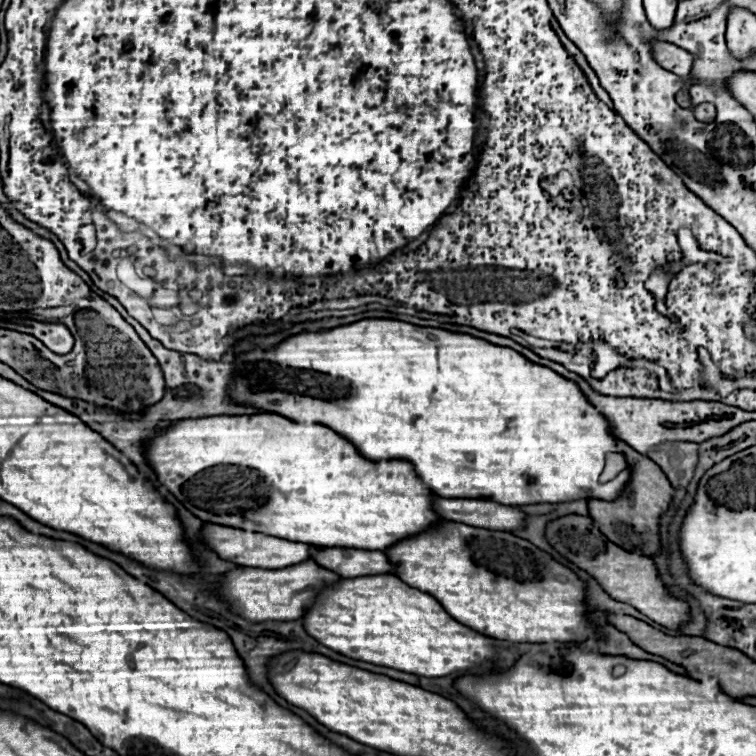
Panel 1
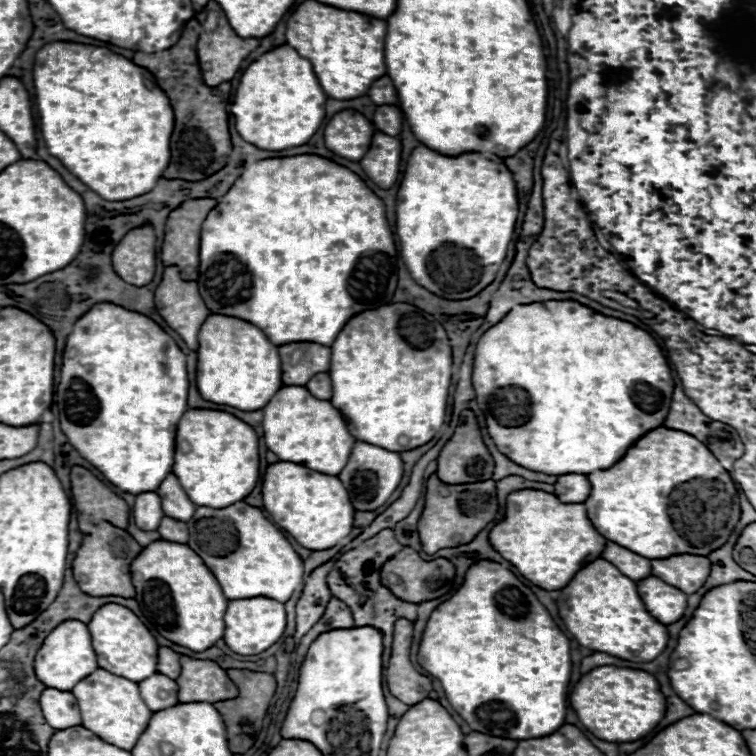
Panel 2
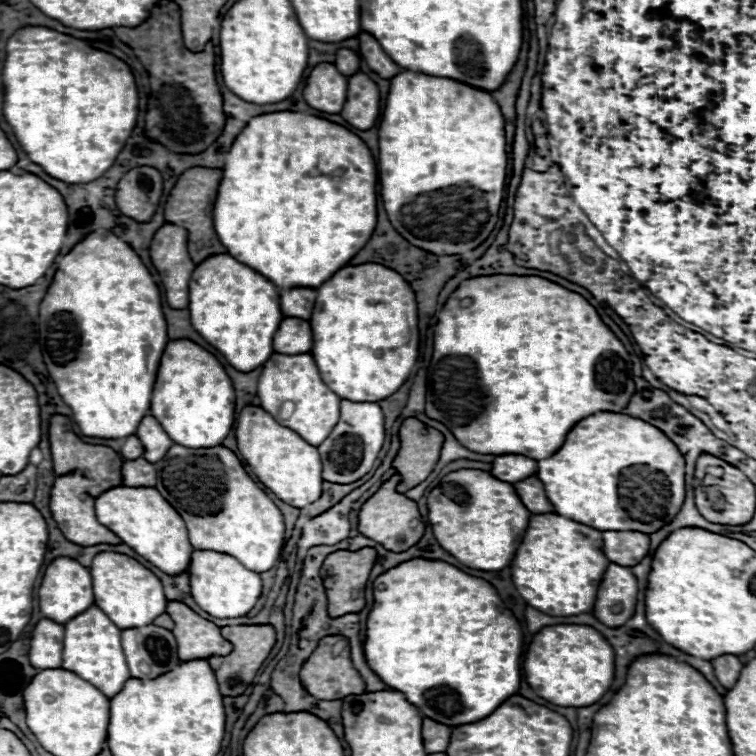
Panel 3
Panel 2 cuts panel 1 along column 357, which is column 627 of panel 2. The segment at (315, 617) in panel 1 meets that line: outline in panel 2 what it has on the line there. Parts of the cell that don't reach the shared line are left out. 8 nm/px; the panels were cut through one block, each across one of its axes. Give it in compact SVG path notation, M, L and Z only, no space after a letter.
M598 558L580 568L580 572L574 574L574 578L560 590L558 614L578 644L594 652L606 652L624 660L654 660L668 642L664 624L648 614L644 602L638 596L636 582L626 578L614 564L604 558Z

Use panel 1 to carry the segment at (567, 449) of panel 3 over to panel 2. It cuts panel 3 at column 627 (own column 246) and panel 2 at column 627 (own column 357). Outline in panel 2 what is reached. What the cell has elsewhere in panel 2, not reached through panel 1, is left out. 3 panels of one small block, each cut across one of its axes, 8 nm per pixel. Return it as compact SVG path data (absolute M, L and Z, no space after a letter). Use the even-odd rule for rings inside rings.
M664 426L654 428L654 432L648 432L642 440L638 440L638 444L634 444L634 448L630 448L630 452L626 452L626 456L614 464L614 468L606 468L606 472L592 472L588 480L592 492L584 506L592 526L606 540L622 544L648 560L668 558L674 554L708 556L712 550L718 550L722 544L726 544L736 522L740 520L738 490L730 474L700 440L694 440L694 436L686 432L674 432ZM690 480L696 480L696 488L674 488Z

